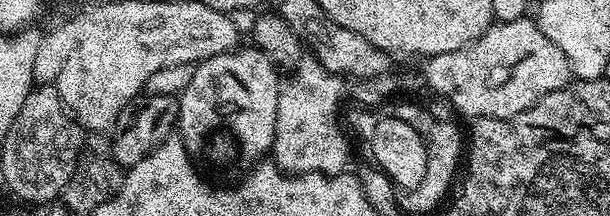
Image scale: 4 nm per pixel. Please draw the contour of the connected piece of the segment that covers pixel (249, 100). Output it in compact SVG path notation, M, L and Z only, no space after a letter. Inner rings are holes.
M248 44L248 47L237 48L227 54L215 54L210 56L207 60L196 66L194 72L194 80L190 80L190 84L184 93L179 95L178 101L180 104L180 117L178 119L178 137L180 143L186 148L186 152L194 159L201 167L209 166L212 170L217 170L220 174L225 174L226 177L232 178L231 180L239 180L261 161L271 151L272 141L276 135L276 117L278 116L278 96L282 89L282 78L278 75L278 68L272 63L261 50L256 49L255 45Z

